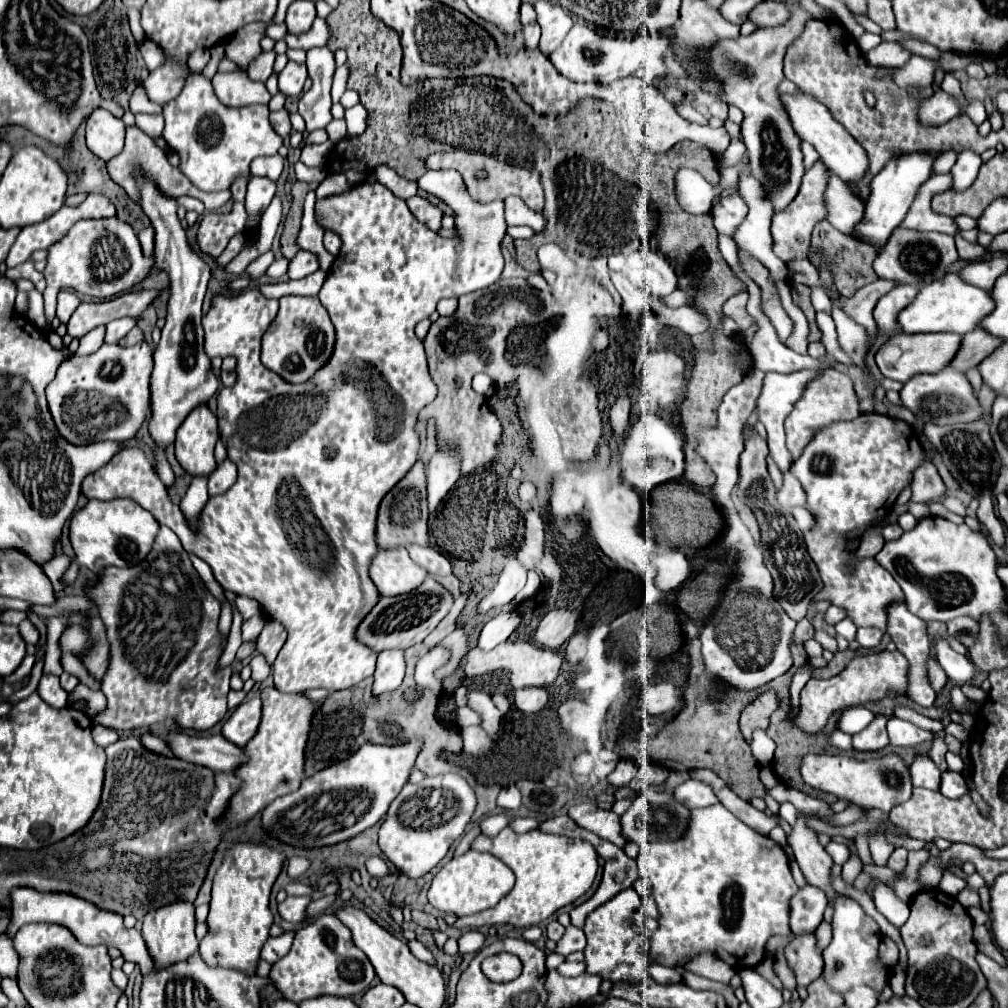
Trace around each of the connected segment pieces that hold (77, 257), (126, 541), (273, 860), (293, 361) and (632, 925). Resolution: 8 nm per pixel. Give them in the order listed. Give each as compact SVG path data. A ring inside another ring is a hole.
M116 217L98 219L98 221L78 221L78 225L72 225L70 233L66 233L62 241L50 245L48 251L48 261L44 269L46 289L43 293L44 311L48 323L51 325L56 317L58 291L74 289L82 295L106 299L124 293L132 285L140 283L152 265L154 259L142 255L138 237L128 223Z
M90 499L70 521L70 543L76 553L76 561L94 573L110 565L130 567L140 563L152 549L156 533L158 521L134 499Z
M238 843L226 853L212 885L212 901L208 913L208 933L200 941L200 957L206 965L220 965L222 969L256 975L260 951L270 937L274 917L268 907L272 883L276 881L284 855L262 845Z
M294 295L282 297L278 315L274 317L268 331L262 337L262 363L290 383L304 383L328 361L332 349L334 325L320 299Z
M634 887L624 889L622 893L614 895L610 901L594 909L584 923L584 933L586 933L586 949L584 949L584 961L586 961L586 973L600 975L604 979L610 979L612 983L630 983L638 985L642 983L650 963L650 955L640 949L642 943L648 939L648 929L644 925L644 907L642 899L638 897L638 891ZM646 956L648 959L646 959Z

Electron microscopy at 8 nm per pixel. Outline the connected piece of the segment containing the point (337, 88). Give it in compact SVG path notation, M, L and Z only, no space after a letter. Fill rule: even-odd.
M342 65L342 67L338 67L336 69L336 73L334 73L334 85L332 85L332 101L336 103L336 101L340 101L340 97L344 95L344 91L346 91L346 73L348 69L346 69L346 65Z

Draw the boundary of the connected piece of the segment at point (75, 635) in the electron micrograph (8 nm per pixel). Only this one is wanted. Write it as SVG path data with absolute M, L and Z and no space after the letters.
M94 617L90 621L90 631L84 631L82 627L80 629L68 627L62 633L60 645L62 645L62 651L80 655L80 661L88 667L88 671L96 679L104 677L108 669L108 641L106 641L106 633L100 617Z

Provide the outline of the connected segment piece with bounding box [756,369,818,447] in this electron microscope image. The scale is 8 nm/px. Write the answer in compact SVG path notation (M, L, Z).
M796 371L790 375L780 373L766 373L762 393L756 401L758 421L768 431L768 441L772 447L782 445L784 435L784 419L792 411L794 403L802 397L802 391L808 381L812 381L818 371Z

